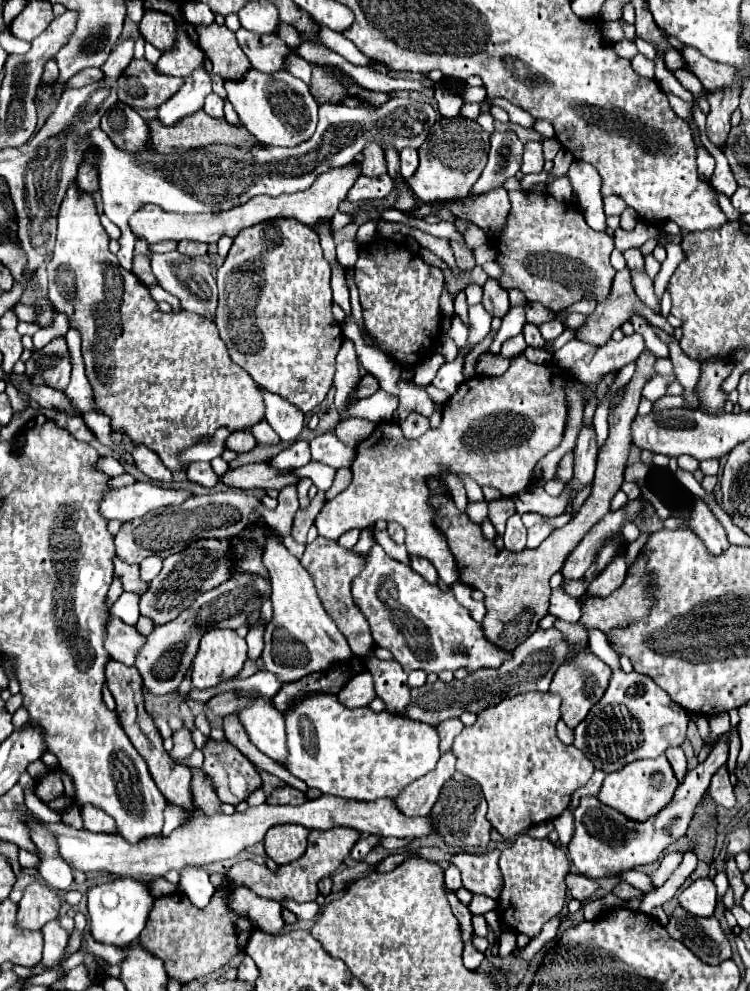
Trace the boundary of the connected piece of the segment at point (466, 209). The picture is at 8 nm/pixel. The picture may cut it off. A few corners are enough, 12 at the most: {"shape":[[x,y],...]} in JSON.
{"shape":[[498,188],[464,206],[446,202],[458,218],[500,236],[510,198]]}

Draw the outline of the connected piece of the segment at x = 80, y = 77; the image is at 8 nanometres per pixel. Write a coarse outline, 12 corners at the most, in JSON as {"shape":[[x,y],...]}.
{"shape":[[86,68],[66,82],[68,88],[100,84],[106,76],[100,68]]}

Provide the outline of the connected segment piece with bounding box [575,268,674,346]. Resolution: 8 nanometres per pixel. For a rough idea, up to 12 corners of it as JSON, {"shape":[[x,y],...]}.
{"shape":[[630,268],[616,272],[612,292],[586,317],[576,339],[602,346],[632,314],[672,334],[636,294]]}

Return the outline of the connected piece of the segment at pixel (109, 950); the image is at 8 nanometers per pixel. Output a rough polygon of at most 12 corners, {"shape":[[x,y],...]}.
{"shape":[[83,932],[92,953],[109,964],[118,965],[126,957],[124,950],[95,941]]}

